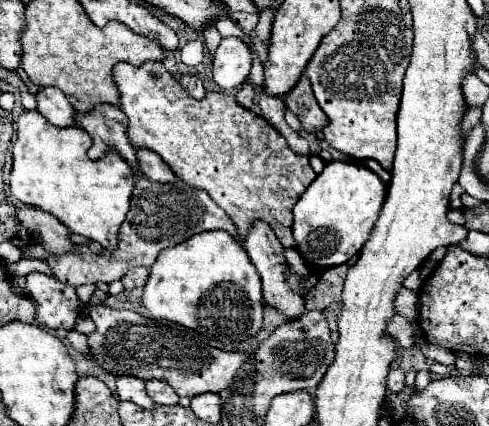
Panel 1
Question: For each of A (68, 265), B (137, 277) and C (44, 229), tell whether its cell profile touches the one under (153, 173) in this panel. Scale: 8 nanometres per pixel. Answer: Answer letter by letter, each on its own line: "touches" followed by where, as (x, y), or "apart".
A: touches (155, 181)
B: apart
C: apart

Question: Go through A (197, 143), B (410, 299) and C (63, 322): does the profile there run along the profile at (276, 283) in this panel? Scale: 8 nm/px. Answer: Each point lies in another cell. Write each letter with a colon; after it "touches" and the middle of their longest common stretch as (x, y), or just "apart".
A: touches (270, 228)
B: apart
C: apart

